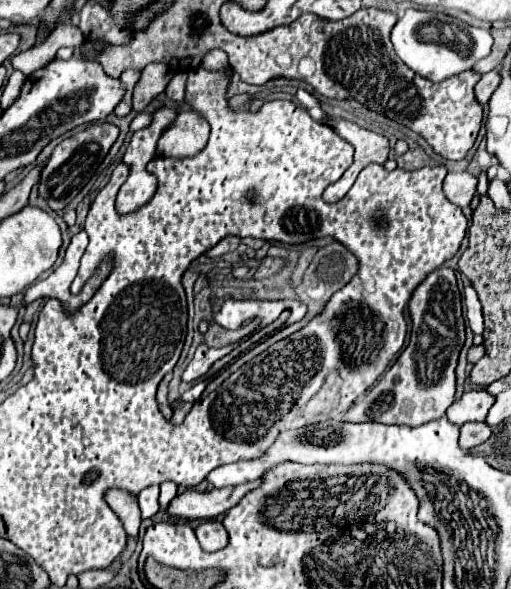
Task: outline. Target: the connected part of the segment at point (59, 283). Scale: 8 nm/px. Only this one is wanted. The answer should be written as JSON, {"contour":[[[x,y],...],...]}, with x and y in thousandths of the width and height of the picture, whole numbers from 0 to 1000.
{"contour":[[[155,392],[151,399],[143,399],[135,419],[131,419],[131,430],[127,430],[127,440],[123,447],[84,477],[72,477],[61,484],[61,491],[53,494],[53,511],[61,508],[76,508],[76,504],[108,504],[115,508],[127,528],[145,531],[186,497],[186,487],[194,487],[198,480],[198,467],[209,467],[213,463],[213,443],[205,443],[198,450],[198,457],[190,460],[190,470],[178,474],[178,480],[166,480],[159,501],[141,501],[137,497],[139,480],[151,467],[151,457],[155,457],[155,443],[159,443],[159,433],[170,419],[170,396],[166,392]]]}

